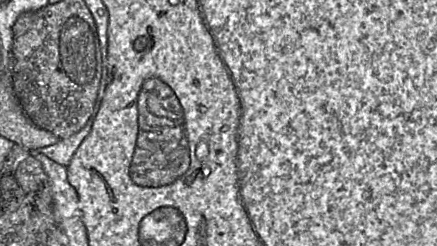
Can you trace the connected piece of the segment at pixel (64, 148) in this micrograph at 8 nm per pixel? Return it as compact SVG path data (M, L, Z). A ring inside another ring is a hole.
M100 77L99 91L93 108L93 112L89 117L87 123L84 125L84 127L68 138L61 139L53 145L37 149L36 150L37 153L41 153L46 157L48 157L49 159L53 160L54 162L63 165L67 168L76 150L83 142L83 140L87 137L87 135L90 133L93 123L100 109L103 97L104 93L101 92L101 77Z

